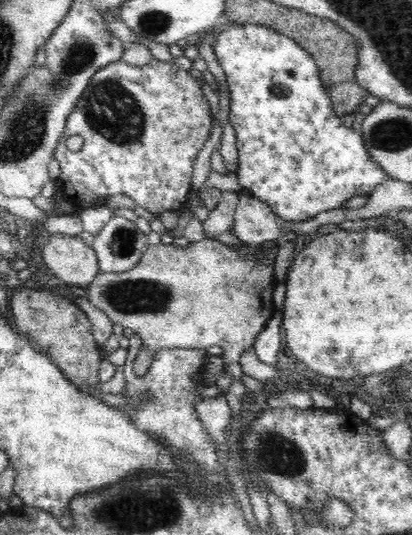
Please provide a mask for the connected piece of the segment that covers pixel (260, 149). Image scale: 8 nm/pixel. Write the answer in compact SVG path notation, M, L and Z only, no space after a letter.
M235 24L232 27L223 30L219 35L211 35L212 46L214 48L215 56L221 64L226 76L226 82L230 90L230 115L229 120L235 129L236 147L238 148L238 162L239 166L236 170L236 176L243 190L247 190L252 196L259 200L266 202L271 210L287 222L308 222L315 218L315 215L323 211L341 208L347 200L361 196L361 194L370 195L372 190L375 190L379 184L387 182L387 180L394 180L395 178L387 175L383 167L379 167L373 157L369 157L369 151L365 147L363 141L363 133L353 129L353 127L345 127L341 116L337 115L332 109L330 98L323 86L323 81L320 77L320 70L313 57L294 40L291 40L284 34L279 34L276 30L267 28L264 25L255 24Z

